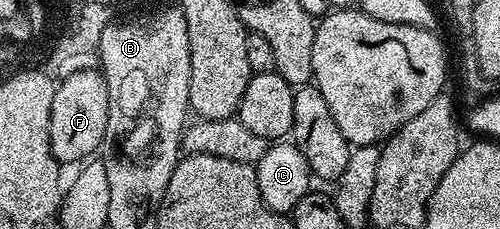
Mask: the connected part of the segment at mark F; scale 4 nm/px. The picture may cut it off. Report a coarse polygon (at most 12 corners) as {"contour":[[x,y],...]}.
{"contour":[[99,68],[61,80],[50,107],[57,161],[101,148],[108,88]]}

